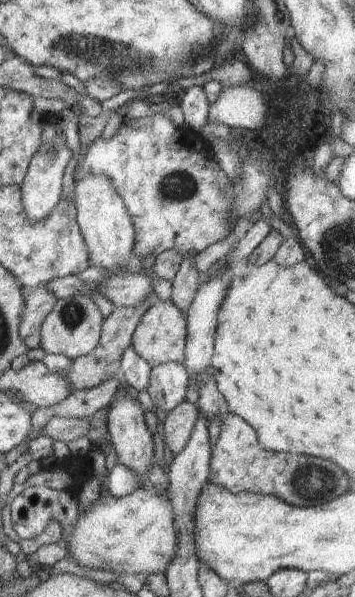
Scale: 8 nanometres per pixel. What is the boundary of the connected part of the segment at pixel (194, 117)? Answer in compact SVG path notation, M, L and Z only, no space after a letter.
M201 86L187 88L180 97L180 107L183 112L184 128L199 134L202 126L208 123L209 100Z

